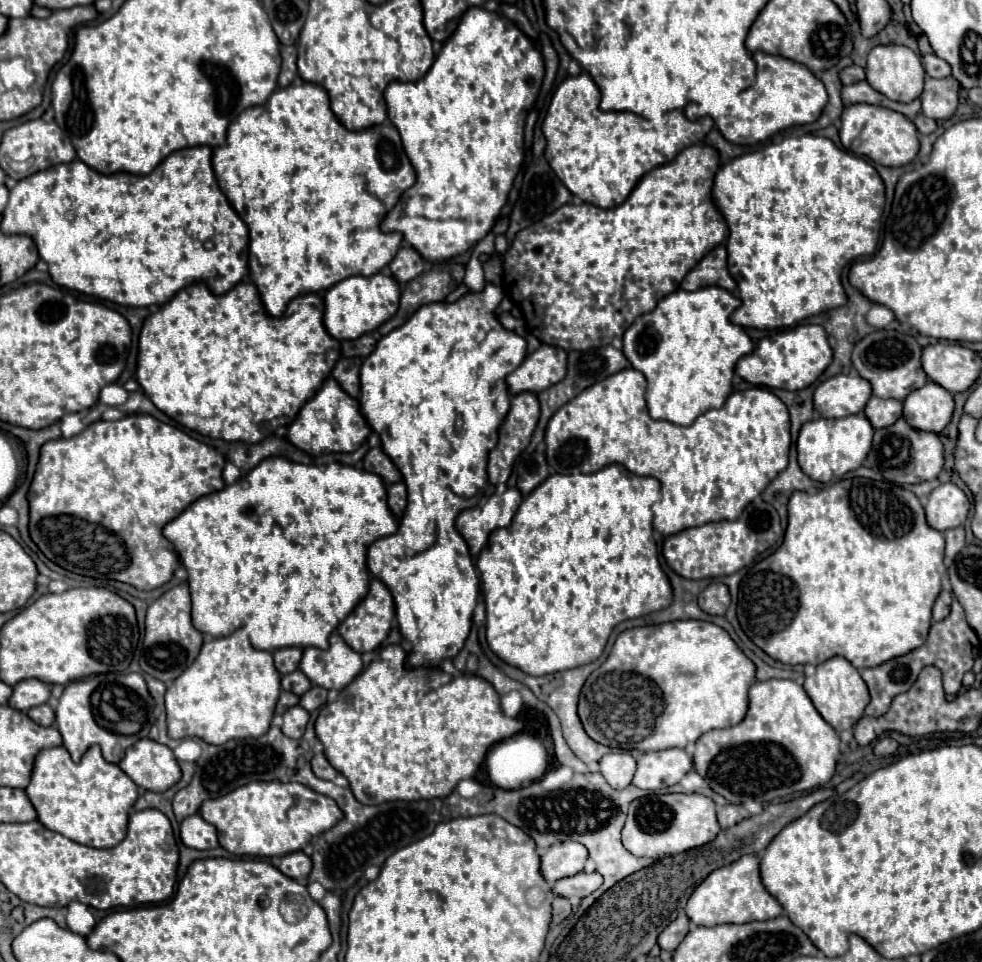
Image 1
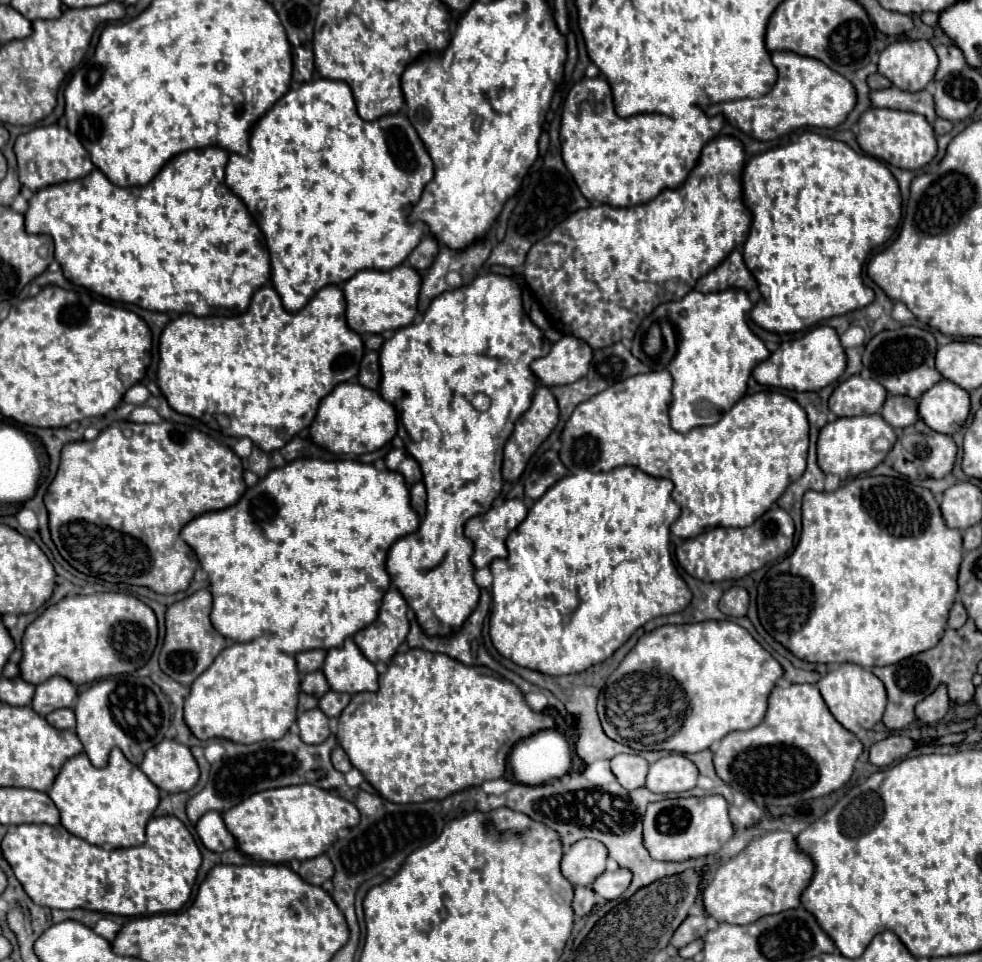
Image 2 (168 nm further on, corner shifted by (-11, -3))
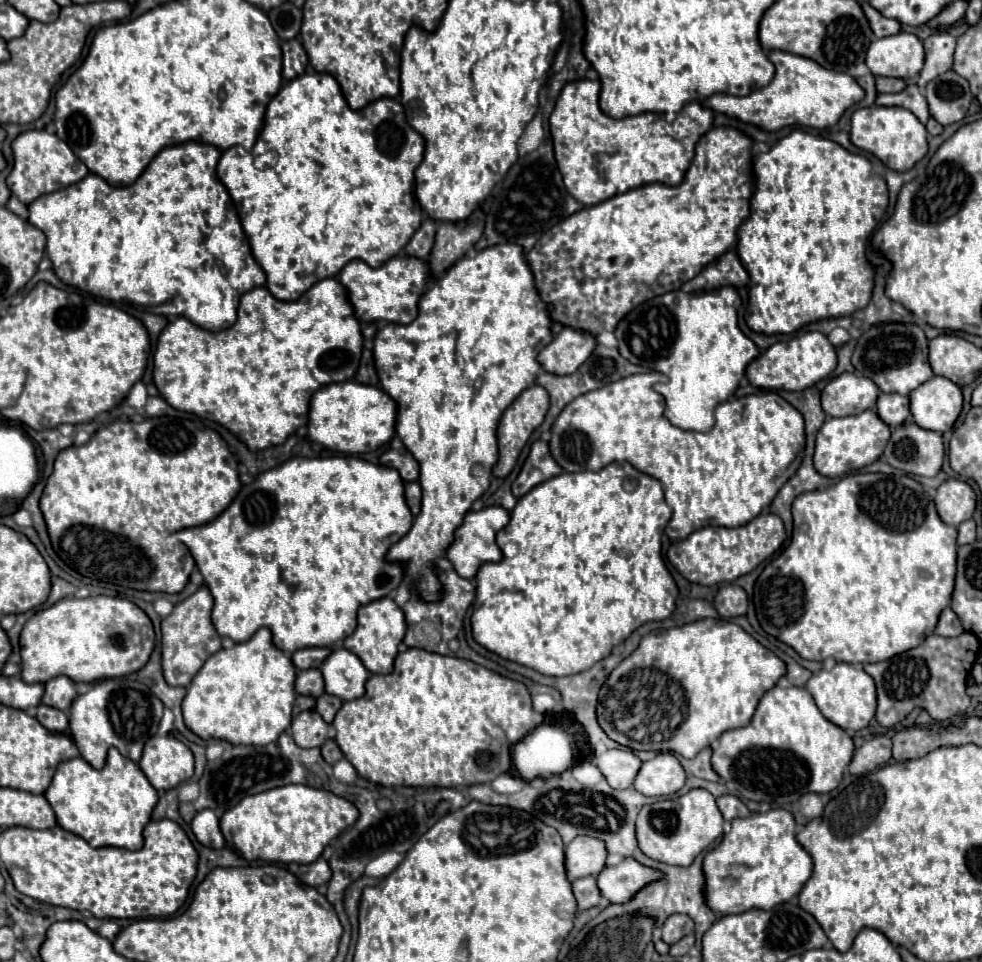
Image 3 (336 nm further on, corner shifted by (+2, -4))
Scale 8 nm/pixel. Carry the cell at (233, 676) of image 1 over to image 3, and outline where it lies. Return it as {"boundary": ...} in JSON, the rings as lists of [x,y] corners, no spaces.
{"boundary":[[[267,628],[257,630],[247,642],[219,650],[191,680],[181,710],[185,726],[203,740],[221,738],[229,744],[265,746],[275,742],[291,724],[297,670],[291,658],[277,650]]]}

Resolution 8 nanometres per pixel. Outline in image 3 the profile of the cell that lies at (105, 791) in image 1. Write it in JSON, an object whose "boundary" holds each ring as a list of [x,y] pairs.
{"boundary":[[[117,748],[109,750],[107,762],[101,770],[95,770],[83,758],[59,764],[49,788],[45,790],[45,798],[63,830],[81,836],[93,848],[119,846],[127,850],[139,850],[143,846],[141,832],[157,804],[155,788],[149,784],[139,766],[121,756]]]}

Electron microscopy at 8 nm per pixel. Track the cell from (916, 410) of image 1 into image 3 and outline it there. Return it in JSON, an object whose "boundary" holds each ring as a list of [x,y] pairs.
{"boundary":[[[933,376],[911,392],[909,398],[915,424],[939,434],[955,426],[963,408],[961,388],[943,376]]]}

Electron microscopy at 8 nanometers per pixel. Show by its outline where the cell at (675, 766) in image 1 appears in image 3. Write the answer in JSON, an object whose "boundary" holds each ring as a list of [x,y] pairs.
{"boundary":[[[659,752],[653,760],[641,764],[635,778],[635,790],[643,796],[669,796],[685,784],[685,770],[669,752]]]}

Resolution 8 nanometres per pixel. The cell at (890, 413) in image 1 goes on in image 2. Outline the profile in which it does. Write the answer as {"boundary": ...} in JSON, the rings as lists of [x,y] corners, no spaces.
{"boundary":[[[888,395],[882,417],[894,427],[904,429],[918,421],[918,403],[908,395]]]}

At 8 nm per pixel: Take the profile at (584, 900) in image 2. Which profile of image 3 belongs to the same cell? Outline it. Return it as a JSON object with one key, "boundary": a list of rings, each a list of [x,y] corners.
{"boundary":[[[593,876],[573,880],[571,886],[573,886],[573,894],[575,894],[575,900],[577,900],[579,912],[587,910],[591,906],[597,906],[601,902],[601,894],[599,894],[599,888],[597,888]]]}

